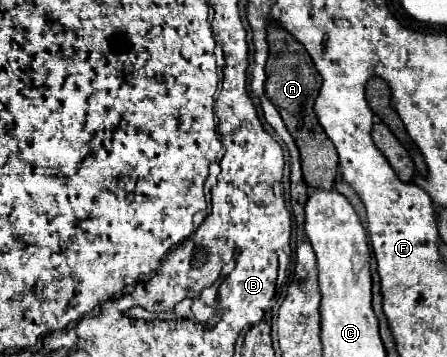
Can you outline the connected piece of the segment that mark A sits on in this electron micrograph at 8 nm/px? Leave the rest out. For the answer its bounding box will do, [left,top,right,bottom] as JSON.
[266,20,338,190]

